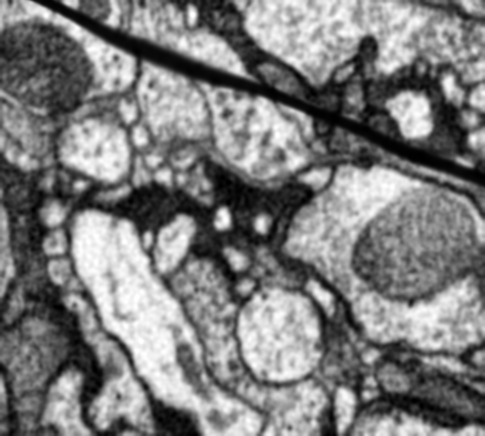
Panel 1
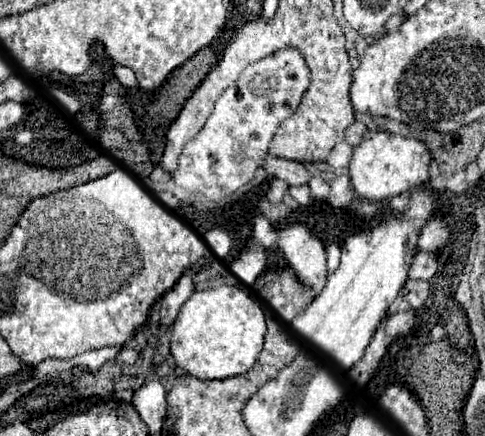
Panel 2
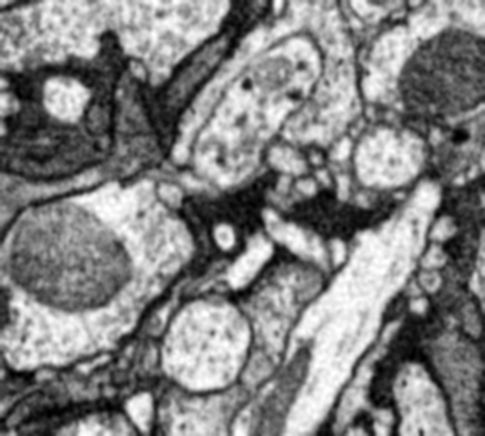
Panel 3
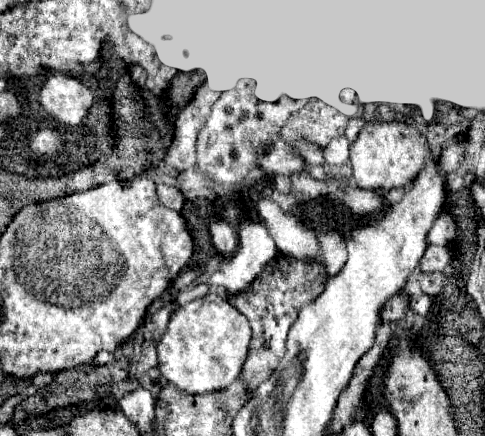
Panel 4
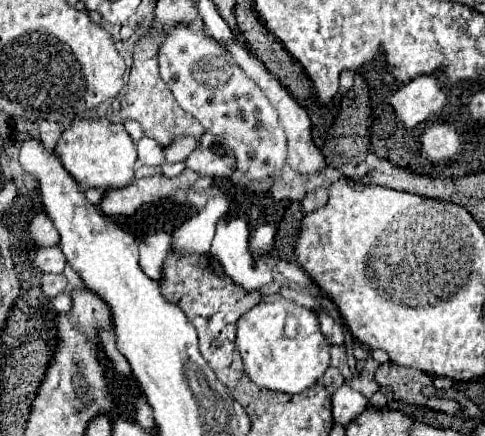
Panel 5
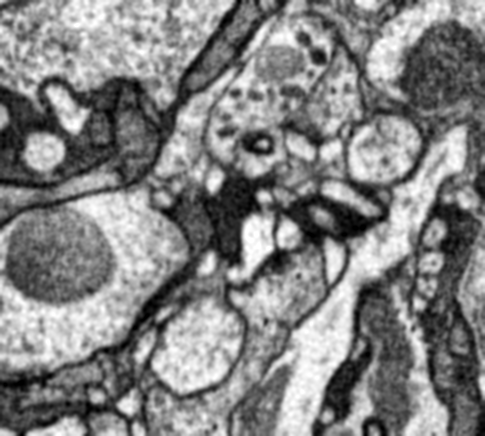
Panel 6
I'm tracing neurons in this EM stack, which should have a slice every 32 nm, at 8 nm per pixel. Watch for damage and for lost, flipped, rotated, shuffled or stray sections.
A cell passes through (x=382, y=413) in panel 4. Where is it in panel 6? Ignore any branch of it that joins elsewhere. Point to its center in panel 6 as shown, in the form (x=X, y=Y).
(x=376, y=434)

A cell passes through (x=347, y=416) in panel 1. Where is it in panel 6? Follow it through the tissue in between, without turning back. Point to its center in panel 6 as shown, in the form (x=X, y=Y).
(x=132, y=404)

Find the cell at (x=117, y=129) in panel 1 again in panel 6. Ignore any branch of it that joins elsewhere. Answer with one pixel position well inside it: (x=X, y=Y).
(x=383, y=153)

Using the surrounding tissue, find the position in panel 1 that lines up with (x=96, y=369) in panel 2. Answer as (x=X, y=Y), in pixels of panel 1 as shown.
(x=399, y=367)

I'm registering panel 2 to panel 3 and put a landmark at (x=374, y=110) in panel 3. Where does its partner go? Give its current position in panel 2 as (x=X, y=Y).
(x=368, y=116)

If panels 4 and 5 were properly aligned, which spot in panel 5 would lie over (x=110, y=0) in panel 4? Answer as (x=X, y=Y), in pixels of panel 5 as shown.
(x=374, y=0)

